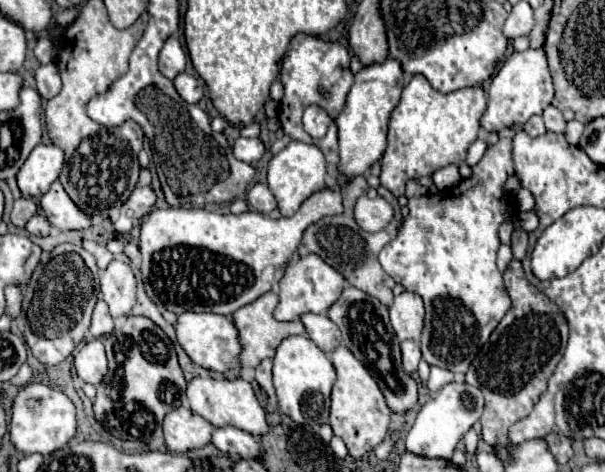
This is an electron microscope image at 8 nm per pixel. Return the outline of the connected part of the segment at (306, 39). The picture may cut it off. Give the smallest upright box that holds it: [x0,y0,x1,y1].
[270,34,352,178]

